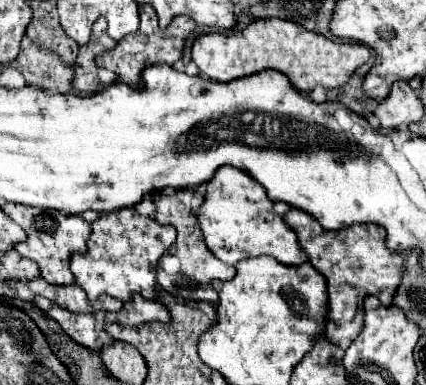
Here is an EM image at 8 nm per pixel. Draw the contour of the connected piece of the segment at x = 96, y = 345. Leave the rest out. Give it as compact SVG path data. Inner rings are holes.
M36 297L34 303L46 315L50 315L82 347L100 351L104 345L114 343L114 339L104 329L104 325L110 319L108 315L104 315L104 313L74 313L54 305L45 297Z

